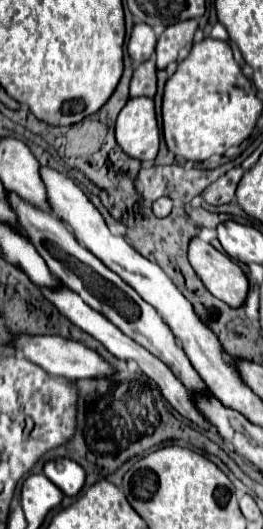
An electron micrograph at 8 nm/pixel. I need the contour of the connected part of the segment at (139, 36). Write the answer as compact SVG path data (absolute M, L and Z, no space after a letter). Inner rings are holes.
M137 23L133 27L133 33L129 37L129 45L127 45L127 53L129 57L133 59L135 65L147 61L153 51L155 51L155 43L157 43L157 37L153 33L153 29L145 23Z

